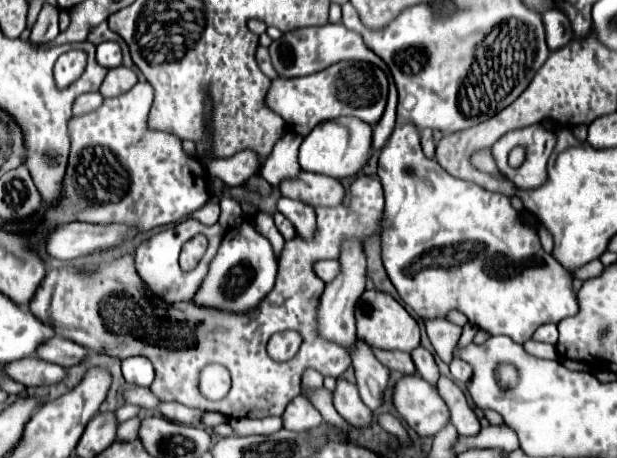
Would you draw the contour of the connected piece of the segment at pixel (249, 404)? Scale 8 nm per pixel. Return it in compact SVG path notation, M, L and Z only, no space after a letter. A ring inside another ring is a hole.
M361 176L351 186L349 206L319 208L315 212L315 240L303 242L301 238L293 238L291 242L285 242L275 288L247 314L199 308L193 302L167 306L165 302L151 298L151 292L143 286L131 256L105 264L91 274L77 268L51 270L31 300L31 314L51 326L55 334L59 332L59 336L87 346L93 352L111 354L121 360L139 354L147 356L157 372L151 392L159 400L179 402L199 410L215 410L227 418L281 416L285 406L299 394L303 368L315 368L323 376L339 378L351 366L349 352L317 332L317 308L325 284L311 270L311 264L325 258L337 258L341 240L347 236L363 240L373 232L381 232L381 182L371 176ZM279 330L297 330L303 336L299 354L287 362L275 362L265 352L269 338ZM211 362L223 364L231 372L233 382L229 394L217 402L209 402L199 392L199 374Z

